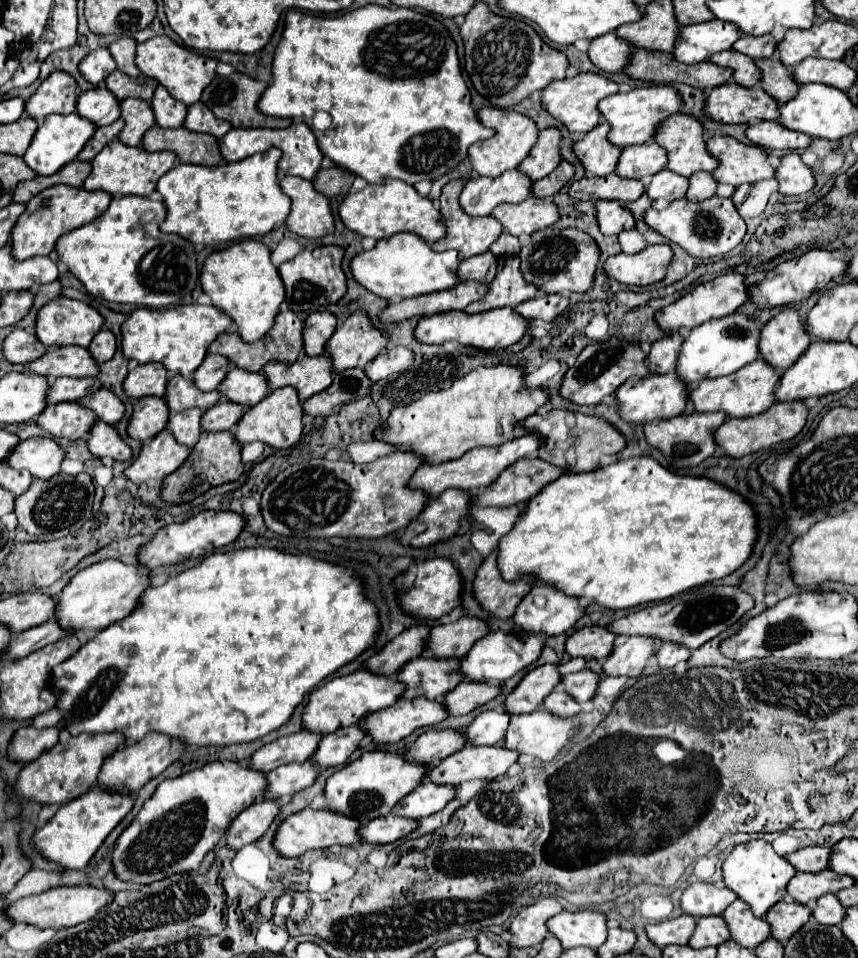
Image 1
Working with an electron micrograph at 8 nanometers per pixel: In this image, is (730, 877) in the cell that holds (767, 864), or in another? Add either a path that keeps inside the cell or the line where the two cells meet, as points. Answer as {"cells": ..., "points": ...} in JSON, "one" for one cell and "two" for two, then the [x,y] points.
{"cells":"one","points":[[749,871]]}

